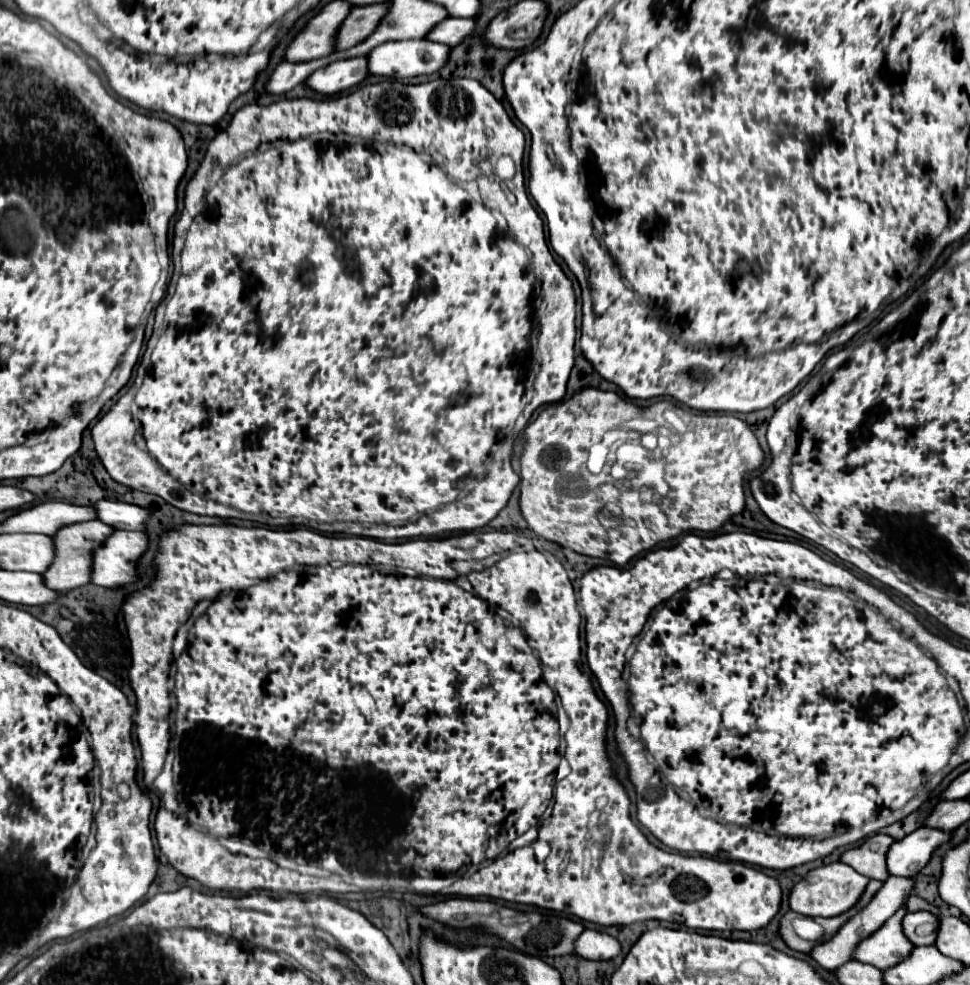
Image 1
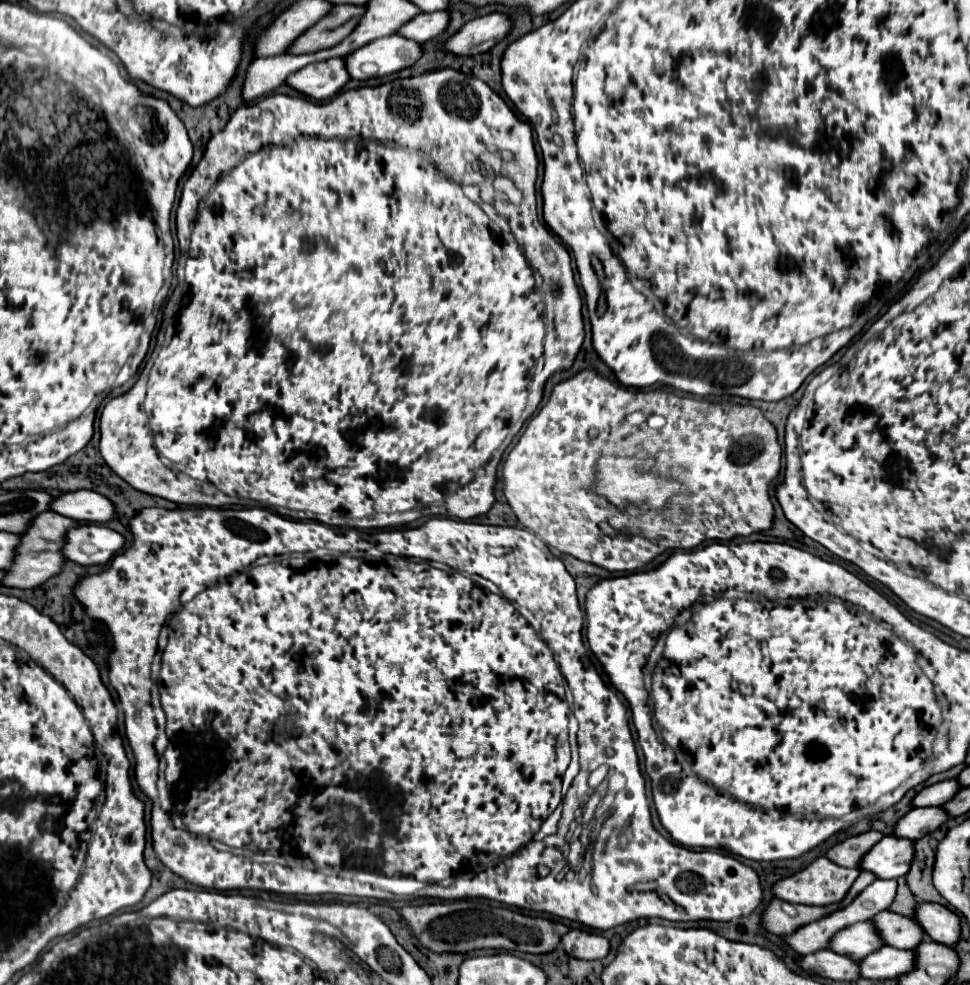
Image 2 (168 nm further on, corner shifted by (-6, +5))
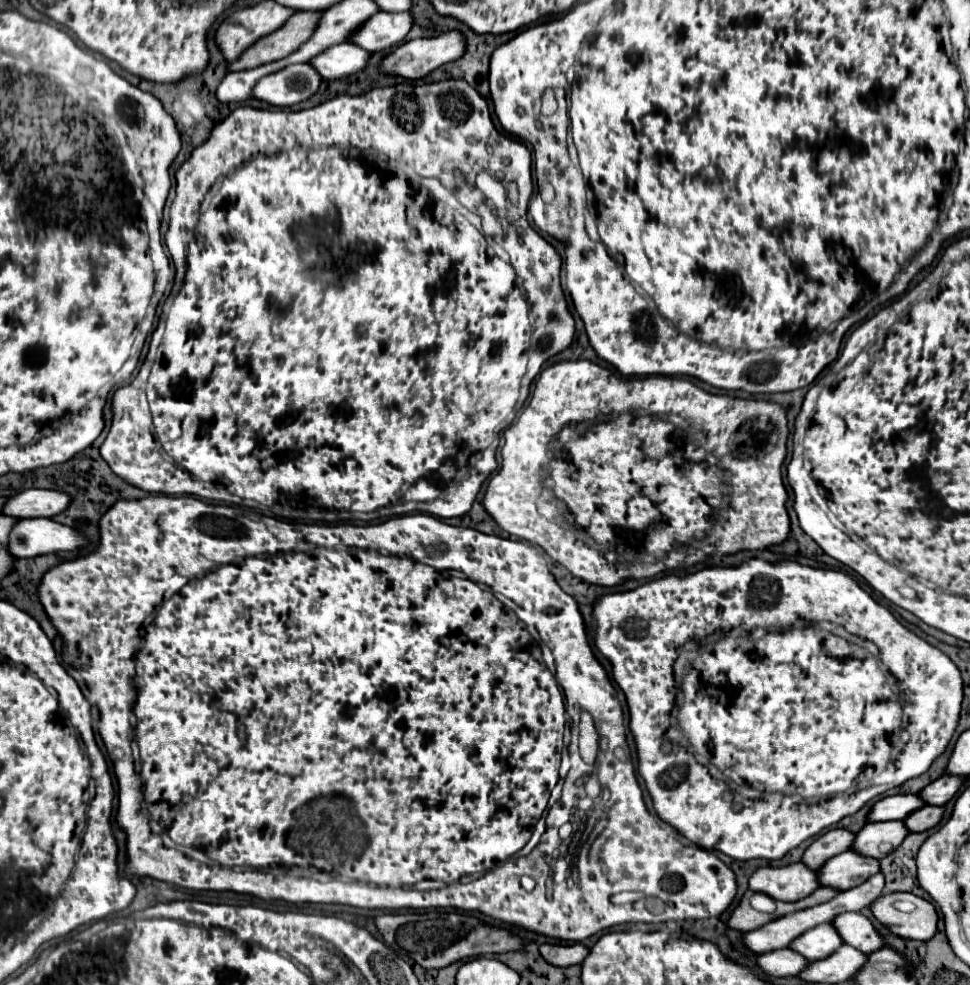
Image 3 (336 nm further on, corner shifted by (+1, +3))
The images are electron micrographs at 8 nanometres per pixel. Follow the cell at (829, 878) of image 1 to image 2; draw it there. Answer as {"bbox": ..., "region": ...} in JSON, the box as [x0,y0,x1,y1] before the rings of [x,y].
{"bbox":[774,856,860,906],"region":[[[822,856],[822,858],[814,860],[810,866],[806,866],[804,870],[796,872],[794,876],[776,882],[774,894],[776,894],[780,900],[792,902],[792,904],[810,904],[810,906],[838,904],[838,902],[848,894],[848,890],[852,888],[854,880],[858,878],[858,874],[860,874],[858,868],[854,870],[854,868],[838,866],[838,864],[834,864],[832,860],[828,860],[826,856]]]}

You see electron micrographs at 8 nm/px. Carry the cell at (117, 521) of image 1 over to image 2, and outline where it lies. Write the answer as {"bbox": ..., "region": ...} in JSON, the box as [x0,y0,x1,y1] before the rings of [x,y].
{"bbox":[52,490,116,524],"region":[[[94,490],[62,494],[60,498],[54,498],[52,510],[80,522],[98,522],[98,524],[114,520],[116,514],[116,506],[106,496],[100,496]]]}

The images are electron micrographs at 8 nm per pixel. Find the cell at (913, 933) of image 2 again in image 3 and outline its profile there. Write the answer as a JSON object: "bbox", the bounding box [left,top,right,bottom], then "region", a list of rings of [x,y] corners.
{"bbox":[831,912,883,954],"region":[[[857,912],[839,914],[837,918],[831,920],[831,926],[837,930],[837,934],[841,936],[841,940],[845,944],[849,944],[865,954],[871,954],[871,950],[883,948],[881,936],[871,926],[869,918],[865,918],[863,914],[857,914]]]}

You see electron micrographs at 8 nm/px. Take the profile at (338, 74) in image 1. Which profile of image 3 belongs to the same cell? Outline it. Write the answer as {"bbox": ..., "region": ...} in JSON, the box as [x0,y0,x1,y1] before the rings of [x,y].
{"bbox":[251,64,321,106],"region":[[[293,64],[261,78],[251,96],[271,106],[293,106],[317,92],[321,76],[309,64]]]}

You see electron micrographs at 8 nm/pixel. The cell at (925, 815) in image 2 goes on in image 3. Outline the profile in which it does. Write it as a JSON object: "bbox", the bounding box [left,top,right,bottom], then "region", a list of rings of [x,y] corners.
{"bbox":[849,822,907,860],"region":[[[873,822],[865,824],[857,834],[849,850],[865,856],[881,860],[883,856],[891,854],[907,836],[907,828],[903,822]]]}

